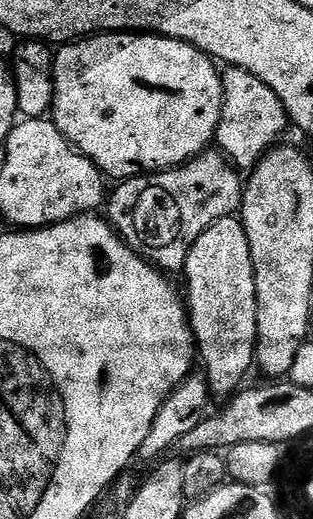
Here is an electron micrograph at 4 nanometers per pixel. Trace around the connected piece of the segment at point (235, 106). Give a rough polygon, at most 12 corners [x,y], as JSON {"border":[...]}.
{"border":[[251,71],[221,73],[216,148],[252,171],[282,140],[285,108]]}

